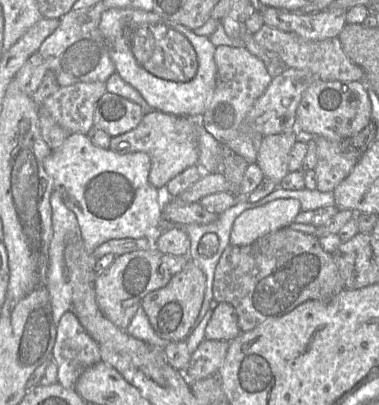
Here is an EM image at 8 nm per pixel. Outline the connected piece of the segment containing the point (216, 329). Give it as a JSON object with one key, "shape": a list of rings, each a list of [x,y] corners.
{"shape":[[[219,303],[205,328],[205,339],[232,341],[241,333],[234,307],[229,303]]]}

